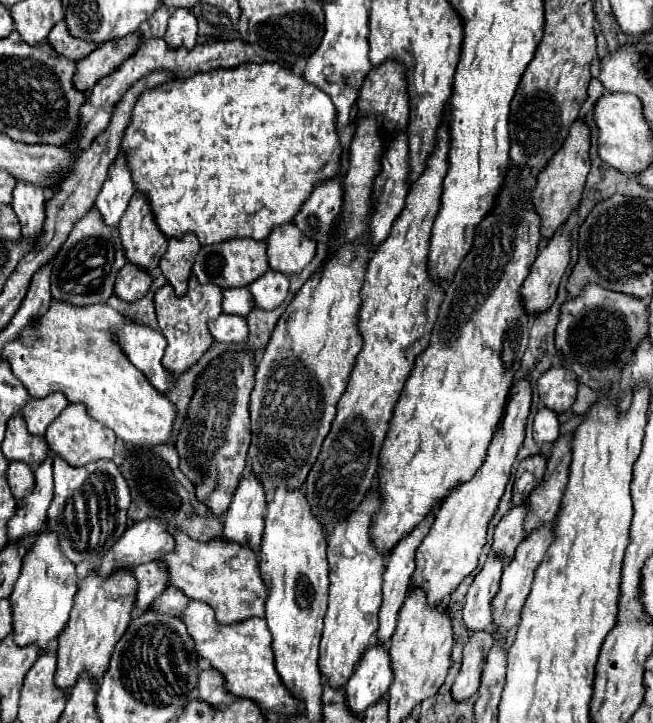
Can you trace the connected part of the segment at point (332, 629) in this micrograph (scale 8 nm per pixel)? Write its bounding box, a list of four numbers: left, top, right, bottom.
[318,489,386,689]

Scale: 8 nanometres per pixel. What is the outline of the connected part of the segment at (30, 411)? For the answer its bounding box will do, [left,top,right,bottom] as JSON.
[22,393,68,435]

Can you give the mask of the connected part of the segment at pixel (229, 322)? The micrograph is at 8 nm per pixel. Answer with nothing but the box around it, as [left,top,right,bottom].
[208,313,248,343]

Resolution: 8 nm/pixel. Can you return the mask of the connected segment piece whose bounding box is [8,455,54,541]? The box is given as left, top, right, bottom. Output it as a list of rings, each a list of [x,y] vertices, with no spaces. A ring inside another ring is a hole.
[[[48,455],[34,469],[34,491],[18,501],[16,515],[8,523],[8,537],[20,539],[24,535],[32,535],[44,527],[46,511],[52,501],[54,485],[52,485],[52,457]]]

